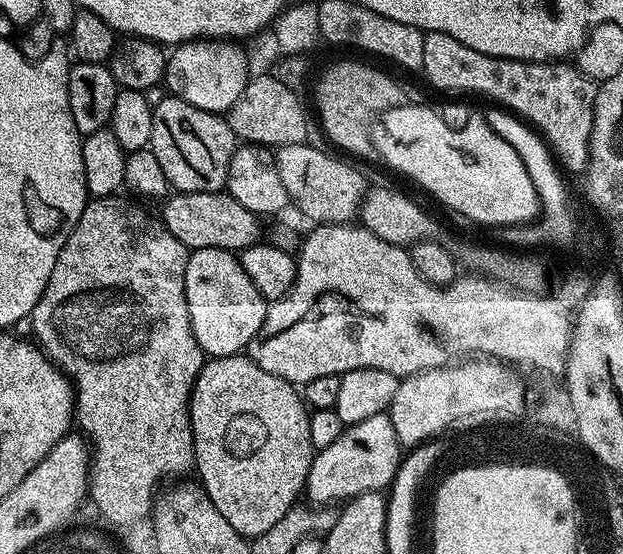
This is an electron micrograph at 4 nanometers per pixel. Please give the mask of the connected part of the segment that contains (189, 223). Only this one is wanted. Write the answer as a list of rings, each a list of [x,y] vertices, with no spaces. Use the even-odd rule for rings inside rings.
[[[174,192],[166,196],[163,203],[160,220],[165,222],[167,231],[179,239],[186,249],[192,251],[203,247],[215,247],[216,249],[228,249],[240,251],[249,245],[258,244],[263,233],[263,225],[257,221],[258,214],[247,211],[239,199],[235,199],[228,193],[179,193]]]

